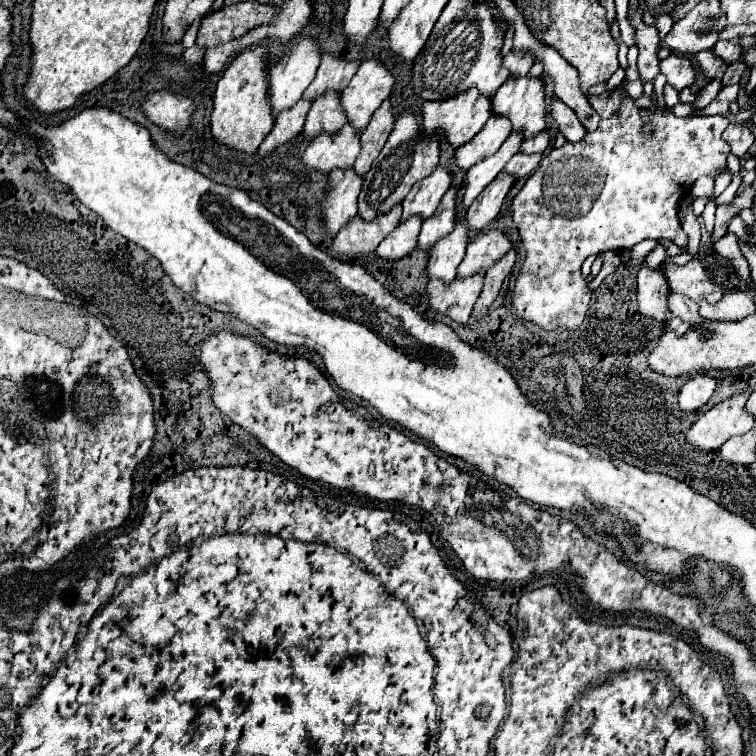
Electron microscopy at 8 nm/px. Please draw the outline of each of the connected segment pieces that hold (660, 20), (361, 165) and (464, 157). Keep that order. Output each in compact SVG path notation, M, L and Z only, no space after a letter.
M667 14L657 15L656 16L656 27L659 30L659 38L663 40L665 36L670 32L674 21L671 16Z
M387 98L373 114L367 128L361 132L361 152L353 164L357 174L365 174L369 170L373 158L377 158L389 132L393 130L393 122L395 122L395 112L393 112L391 100Z
M491 116L487 120L487 124L483 126L483 130L473 136L473 140L469 140L461 148L457 148L457 152L455 152L457 166L463 170L469 170L475 162L479 162L487 156L493 156L509 134L511 134L509 118Z

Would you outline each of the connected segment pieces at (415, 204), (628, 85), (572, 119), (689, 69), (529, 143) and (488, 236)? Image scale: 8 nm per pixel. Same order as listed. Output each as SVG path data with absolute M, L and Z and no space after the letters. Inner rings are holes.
M441 164L427 178L415 182L411 192L403 200L403 220L407 220L413 214L421 214L423 220L433 216L441 196L449 190L451 182L453 174Z
M623 80L617 88L621 88L623 86L623 90L625 92L629 92L629 96L631 98L639 98L641 94L643 94L643 86L641 86L641 80L635 80L635 82L629 82L629 80Z
M553 98L551 104L551 116L555 118L555 122L559 124L559 132L569 140L569 142L581 142L583 136L587 134L587 130L583 128L583 124L579 124L577 114L567 108L565 104L561 104L561 100Z
M671 54L669 58L661 60L659 66L661 66L661 72L667 76L667 82L677 92L681 92L683 88L689 88L689 86L695 84L695 68L693 68L689 58Z
M543 130L531 138L525 138L523 144L521 144L521 152L545 152L549 148L549 142L551 142L551 136L549 136L549 130Z
M487 228L479 232L467 246L467 254L457 268L457 276L471 276L473 272L487 272L509 248L511 240L497 228Z

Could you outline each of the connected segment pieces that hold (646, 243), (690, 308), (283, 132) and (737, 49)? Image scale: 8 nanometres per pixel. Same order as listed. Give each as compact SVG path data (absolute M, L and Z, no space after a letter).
M646 239L631 248L631 259L645 258L657 245L659 241Z
M667 294L667 306L669 306L669 312L673 316L679 316L681 320L691 322L691 326L701 324L701 320L703 320L697 314L697 304L683 294Z
M299 100L295 106L279 112L275 118L273 130L265 136L265 140L259 146L259 156L261 158L269 156L277 146L281 146L287 140L291 140L293 136L297 136L303 130L305 116L307 116L309 108L311 108L309 100Z
M733 38L733 40L719 40L717 42L717 48L713 48L717 56L721 56L727 64L733 64L735 60L741 58L741 42L739 38Z

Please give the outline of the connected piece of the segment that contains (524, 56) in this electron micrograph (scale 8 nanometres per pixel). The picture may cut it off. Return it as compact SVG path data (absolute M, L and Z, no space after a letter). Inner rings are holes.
M509 52L503 58L503 64L505 64L505 68L509 68L511 74L525 76L533 66L533 54L531 52Z

